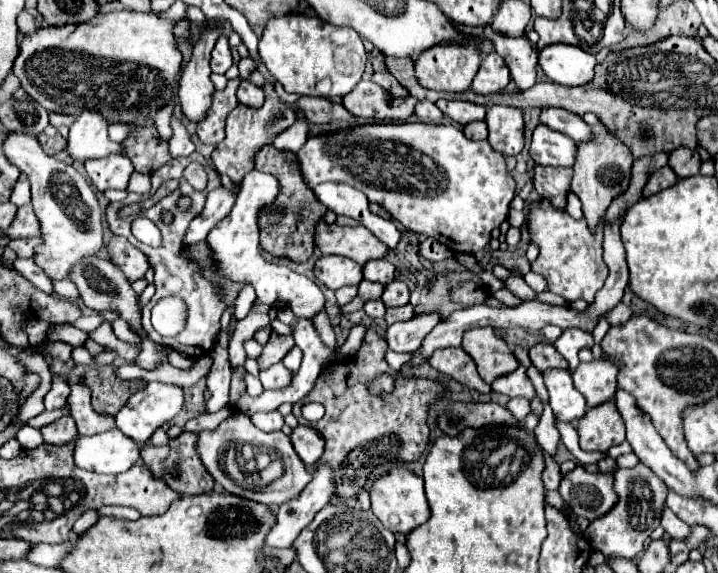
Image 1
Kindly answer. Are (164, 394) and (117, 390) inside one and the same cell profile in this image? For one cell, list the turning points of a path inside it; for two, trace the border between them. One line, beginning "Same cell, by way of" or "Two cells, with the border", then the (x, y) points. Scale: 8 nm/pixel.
Two cells, with the border (113, 416), (116, 416), (116, 413), (124, 407), (126, 401), (136, 391), (143, 389), (147, 384)

